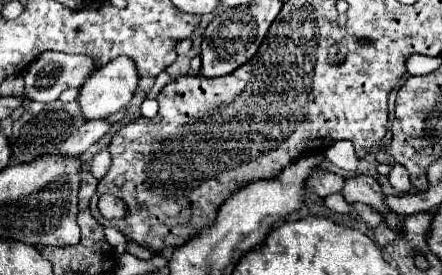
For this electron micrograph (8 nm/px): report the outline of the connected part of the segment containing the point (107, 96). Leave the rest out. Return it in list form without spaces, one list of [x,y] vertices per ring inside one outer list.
[[[116,57],[114,61],[110,61],[108,65],[96,69],[80,87],[80,93],[76,97],[80,111],[84,115],[86,121],[92,119],[106,119],[112,113],[124,109],[128,105],[128,101],[132,99],[134,91],[138,85],[138,73],[136,73],[136,65],[134,61],[130,61],[130,57]]]

